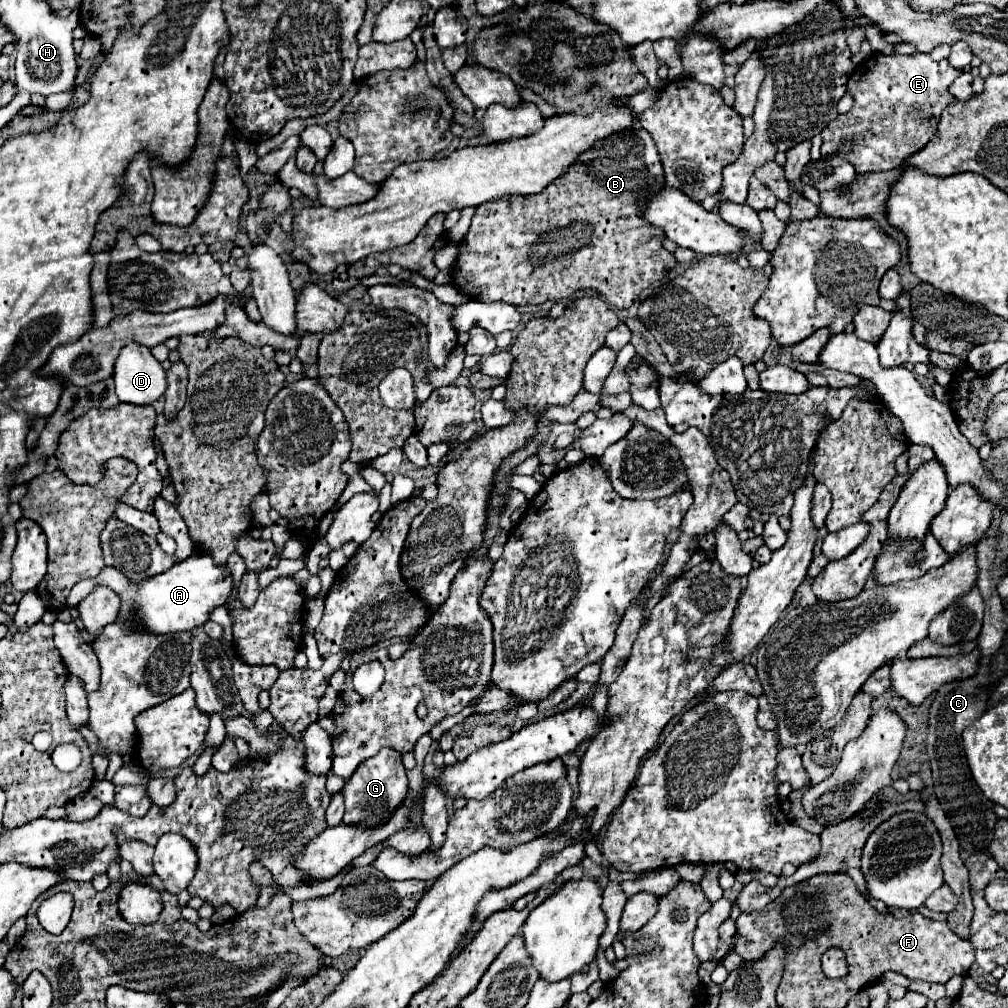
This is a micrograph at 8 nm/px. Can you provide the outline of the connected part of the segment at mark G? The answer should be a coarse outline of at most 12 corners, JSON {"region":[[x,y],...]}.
{"region":[[400,753],[346,779],[344,823],[384,823],[408,795]]}

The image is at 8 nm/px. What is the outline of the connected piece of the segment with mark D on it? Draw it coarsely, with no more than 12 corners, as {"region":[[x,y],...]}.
{"region":[[130,341],[114,365],[122,403],[150,405],[166,373],[148,347]]}

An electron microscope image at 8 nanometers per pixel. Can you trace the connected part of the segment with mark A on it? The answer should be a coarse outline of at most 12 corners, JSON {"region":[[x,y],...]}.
{"region":[[194,553],[144,581],[114,567],[72,587],[120,595],[118,621],[148,633],[190,631],[226,603],[232,575]]}

